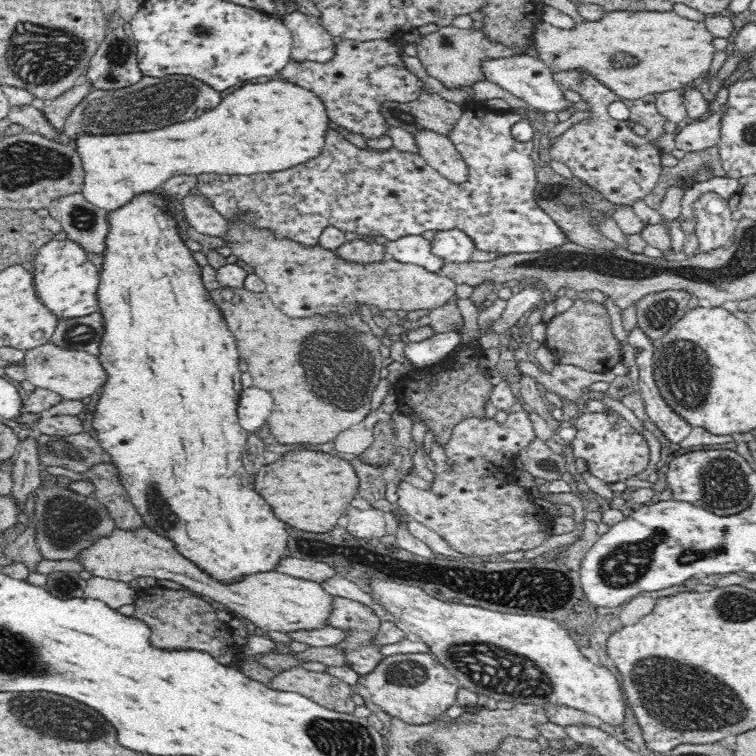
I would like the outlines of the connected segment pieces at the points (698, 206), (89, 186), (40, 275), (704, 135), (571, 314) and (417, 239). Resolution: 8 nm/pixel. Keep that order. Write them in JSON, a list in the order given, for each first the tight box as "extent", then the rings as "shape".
[{"extent":[692,192,736,253],"shape":[[[710,192],[698,198],[693,204],[692,213],[692,218],[696,220],[695,235],[702,253],[732,244],[736,224],[729,202]]]},{"extent":[75,80,330,211],"shape":[[[284,80],[264,84],[247,82],[228,94],[214,110],[193,120],[149,132],[120,135],[79,135],[75,146],[84,165],[83,196],[89,204],[107,211],[128,205],[136,196],[152,193],[173,176],[216,173],[255,175],[288,170],[320,156],[330,120],[324,102],[310,90]]]},{"extent":[33,239,100,320],"shape":[[[52,239],[42,248],[39,248],[35,256],[33,273],[33,285],[37,299],[58,320],[62,318],[80,318],[88,316],[92,312],[100,311],[96,290],[100,284],[100,271],[88,259],[86,251],[70,239]]]},{"extent":[675,106,724,152],"shape":[[[716,106],[716,113],[706,120],[690,121],[679,134],[676,134],[675,146],[684,152],[698,152],[720,144],[724,108]]]},{"extent":[546,296,622,372],"shape":[[[575,296],[566,312],[556,314],[546,329],[546,344],[557,358],[557,364],[568,364],[588,372],[608,372],[622,360],[622,344],[612,331],[612,321],[605,305],[598,301],[584,302]]]},{"extent":[385,235,446,273],"shape":[[[423,235],[401,236],[398,240],[386,242],[385,252],[398,262],[416,264],[436,273],[445,269],[446,262],[432,253],[430,242]]]}]

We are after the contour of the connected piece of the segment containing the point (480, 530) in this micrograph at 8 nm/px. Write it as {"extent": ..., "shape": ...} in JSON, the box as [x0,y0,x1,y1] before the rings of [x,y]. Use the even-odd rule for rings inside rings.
{"extent":[396,409,551,557],"shape":[[[519,409],[517,412],[507,414],[504,423],[498,423],[496,419],[489,418],[486,415],[484,418],[468,418],[460,421],[454,428],[452,428],[448,442],[443,445],[451,469],[448,471],[440,469],[439,472],[434,474],[434,481],[430,483],[430,488],[428,490],[418,489],[414,491],[407,482],[401,480],[396,488],[396,494],[398,495],[397,504],[400,506],[400,509],[410,516],[410,518],[413,518],[414,521],[421,522],[424,526],[427,526],[432,529],[433,532],[436,532],[447,544],[452,546],[452,549],[464,555],[468,555],[468,557],[484,557],[498,554],[511,556],[516,552],[516,550],[524,550],[528,554],[535,552],[538,546],[551,535],[551,524],[550,521],[546,520],[546,518],[549,518],[550,516],[548,513],[543,513],[540,508],[536,508],[534,500],[530,501],[524,488],[520,488],[520,486],[518,486],[518,484],[516,484],[511,478],[501,481],[500,479],[490,476],[490,470],[488,470],[488,466],[492,466],[492,464],[490,464],[492,460],[500,460],[500,458],[504,458],[504,456],[517,456],[516,454],[518,454],[518,452],[520,452],[524,447],[527,447],[534,438],[537,438],[534,426],[532,426],[528,414],[528,412]]]}

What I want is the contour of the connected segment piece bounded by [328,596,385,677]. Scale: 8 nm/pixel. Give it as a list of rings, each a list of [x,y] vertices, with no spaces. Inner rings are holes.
[[[341,596],[333,597],[333,612],[329,617],[329,625],[332,627],[344,629],[346,631],[346,638],[336,644],[336,649],[344,651],[346,653],[346,664],[356,671],[361,676],[366,676],[376,670],[378,663],[385,657],[385,653],[382,650],[382,646],[376,646],[373,644],[374,635],[378,632],[380,625],[382,624],[381,619],[376,616],[376,613],[368,606],[360,605],[360,603],[344,599]]]

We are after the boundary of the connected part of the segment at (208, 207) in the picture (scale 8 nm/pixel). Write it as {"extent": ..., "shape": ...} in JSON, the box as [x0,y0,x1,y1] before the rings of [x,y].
{"extent":[182,194,229,238],"shape":[[[188,194],[182,206],[187,221],[198,232],[222,238],[229,229],[227,220],[200,194]]]}

